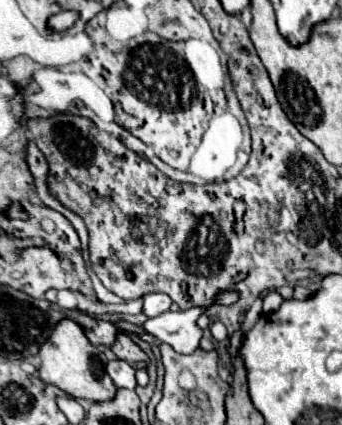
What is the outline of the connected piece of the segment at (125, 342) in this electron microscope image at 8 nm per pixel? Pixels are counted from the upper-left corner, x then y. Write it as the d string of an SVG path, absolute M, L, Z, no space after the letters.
M123 331L123 335L119 335L117 337L117 341L111 345L111 351L117 355L117 359L123 359L123 361L127 361L129 365L137 365L139 363L139 367L147 367L147 363L149 363L149 357L131 341L131 337Z

